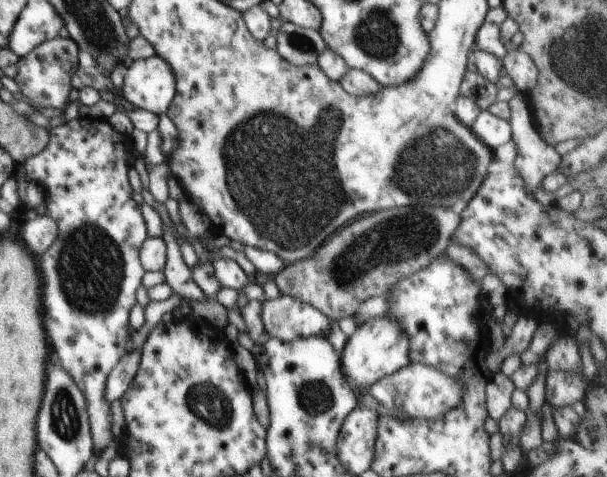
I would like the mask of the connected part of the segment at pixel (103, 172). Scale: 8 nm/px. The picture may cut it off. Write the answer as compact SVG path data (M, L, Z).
M79 117L78 119L65 122L58 127L52 128L48 131L49 140L47 146L36 155L30 156L23 164L28 182L37 182L45 188L45 202L47 206L47 215L49 215L57 223L59 234L57 240L38 258L39 270L41 270L42 294L43 294L43 320L44 328L47 330L48 342L51 342L51 348L55 352L55 362L61 364L62 369L75 381L79 390L83 393L87 401L87 412L90 422L90 431L92 436L92 452L94 455L101 454L111 444L115 445L113 441L113 430L111 429L111 405L106 401L104 392L106 391L106 382L109 373L115 365L121 360L121 357L126 353L125 345L126 338L129 337L129 312L135 306L135 292L142 284L142 278L145 270L140 261L140 248L144 242L149 238L147 234L147 227L141 215L141 207L133 198L131 194L133 189L129 183L127 173L132 167L130 156L134 153L133 141L129 134L117 132L109 123L106 118L91 118Z

